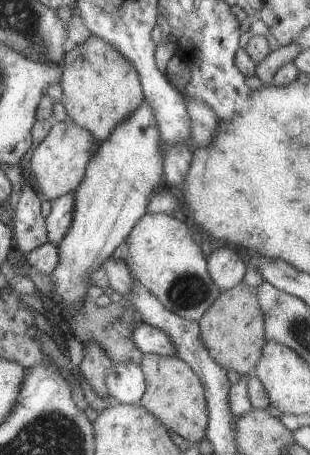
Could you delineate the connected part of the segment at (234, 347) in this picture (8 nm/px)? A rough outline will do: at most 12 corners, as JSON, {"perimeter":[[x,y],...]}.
{"perimeter":[[241,281],[197,322],[220,367],[252,372],[266,342],[255,287]]}

